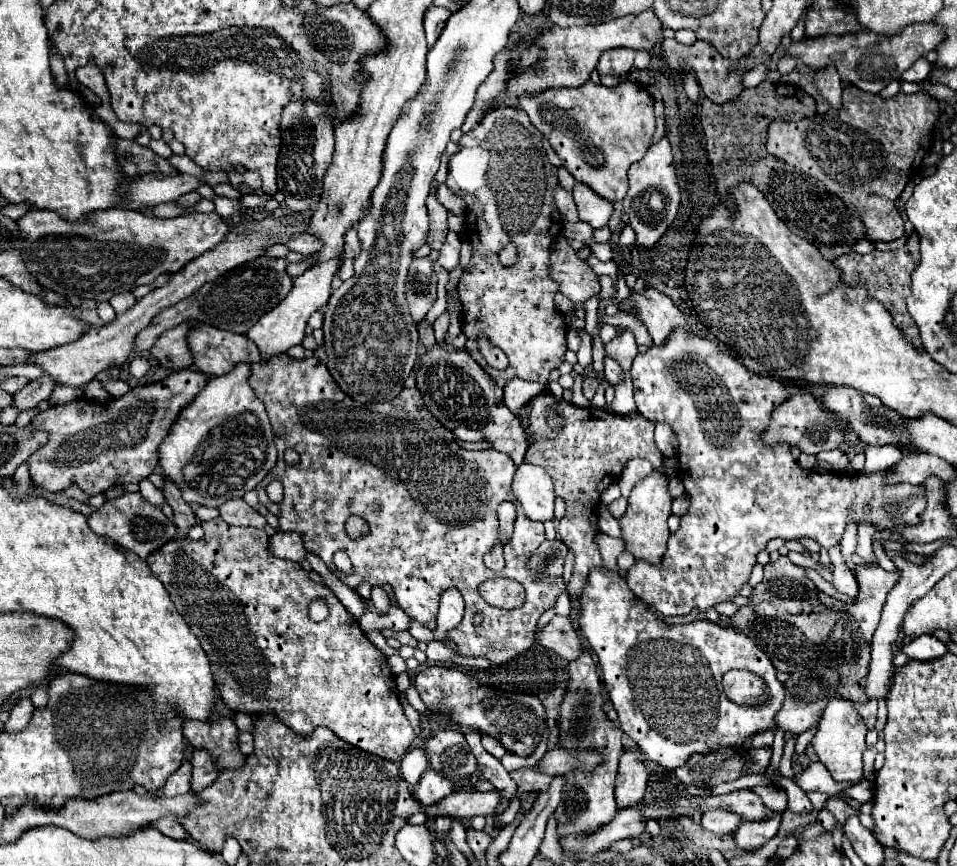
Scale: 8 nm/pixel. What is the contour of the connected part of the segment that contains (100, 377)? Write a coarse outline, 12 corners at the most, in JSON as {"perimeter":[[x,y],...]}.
{"perimeter":[[106,372],[95,377],[115,398],[131,390],[131,386],[121,380],[114,380]]}

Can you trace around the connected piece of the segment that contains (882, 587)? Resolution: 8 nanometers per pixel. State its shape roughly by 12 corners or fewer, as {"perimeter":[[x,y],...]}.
{"perimeter":[[859,566],[857,604],[823,592],[825,606],[843,606],[859,622],[867,640],[881,616],[899,572]]}

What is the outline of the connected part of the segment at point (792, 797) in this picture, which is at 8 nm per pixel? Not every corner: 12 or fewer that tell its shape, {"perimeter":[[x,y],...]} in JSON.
{"perimeter":[[773,776],[773,784],[787,792],[789,810],[809,814],[807,794],[793,782]]}

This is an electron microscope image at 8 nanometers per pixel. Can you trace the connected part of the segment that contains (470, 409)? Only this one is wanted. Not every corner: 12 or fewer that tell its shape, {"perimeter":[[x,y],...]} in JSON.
{"perimeter":[[437,342],[417,390],[449,430],[477,428],[519,466],[529,438],[503,390]]}

